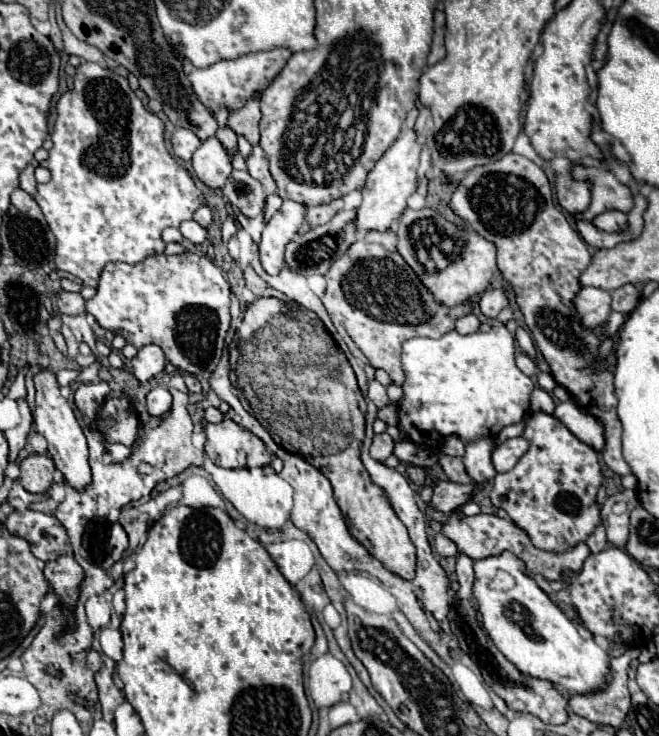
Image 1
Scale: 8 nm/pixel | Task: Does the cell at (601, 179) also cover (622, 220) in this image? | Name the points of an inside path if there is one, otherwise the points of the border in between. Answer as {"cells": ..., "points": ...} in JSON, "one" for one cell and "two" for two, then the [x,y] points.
{"cells":"two","points":[[592,221],[596,216],[608,210],[617,210],[629,215]]}

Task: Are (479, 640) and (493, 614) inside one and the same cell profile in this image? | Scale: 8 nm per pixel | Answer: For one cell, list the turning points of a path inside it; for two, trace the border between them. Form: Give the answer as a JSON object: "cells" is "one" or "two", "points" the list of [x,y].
{"cells":"two","points":[[475,580],[473,583],[473,593],[477,598],[476,604],[478,604],[478,608],[482,613],[486,630],[494,641],[496,648],[512,663]]}

